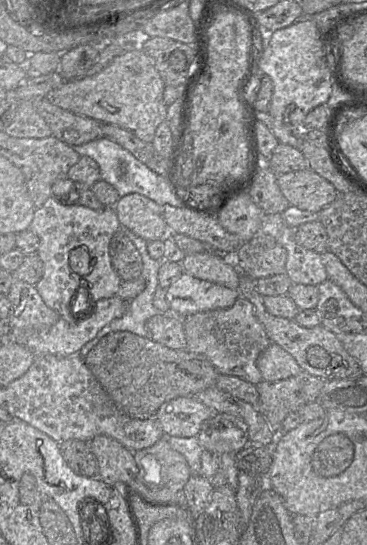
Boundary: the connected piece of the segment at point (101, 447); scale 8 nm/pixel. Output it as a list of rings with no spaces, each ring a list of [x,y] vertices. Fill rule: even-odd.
[[[105,435],[95,436],[89,444],[98,461],[98,478],[121,487],[123,495],[131,490],[129,485],[138,473],[134,453],[117,440]]]

